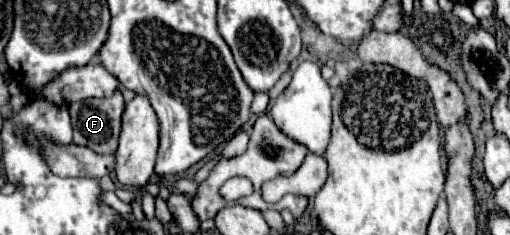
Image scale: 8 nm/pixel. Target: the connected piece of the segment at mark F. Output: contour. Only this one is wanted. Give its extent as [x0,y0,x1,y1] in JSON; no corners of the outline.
[71,92,125,154]

